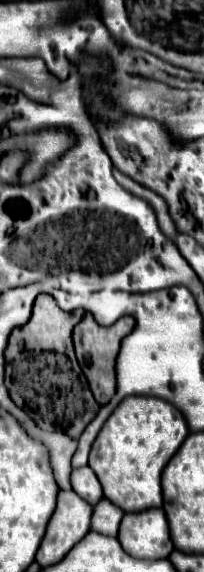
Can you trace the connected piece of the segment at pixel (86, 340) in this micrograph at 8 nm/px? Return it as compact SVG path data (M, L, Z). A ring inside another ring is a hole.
M84 314L82 322L76 324L76 330L72 334L74 338L74 348L76 348L76 358L78 358L78 364L90 384L90 390L96 398L96 402L100 406L108 404L110 398L114 396L116 392L116 372L114 372L114 364L116 364L116 356L118 356L118 350L120 350L120 342L124 336L128 336L134 328L134 318L130 316L124 316L120 318L114 326L110 328L104 328L104 326L98 326L92 318L92 314Z

